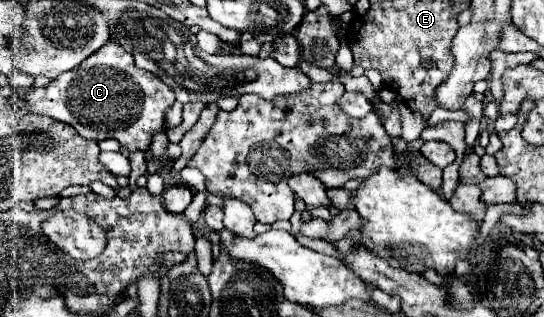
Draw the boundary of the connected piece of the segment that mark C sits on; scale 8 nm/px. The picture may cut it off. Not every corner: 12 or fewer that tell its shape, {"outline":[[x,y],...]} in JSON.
{"outline":[[112,41],[26,95],[86,139],[148,151],[174,101]]}

